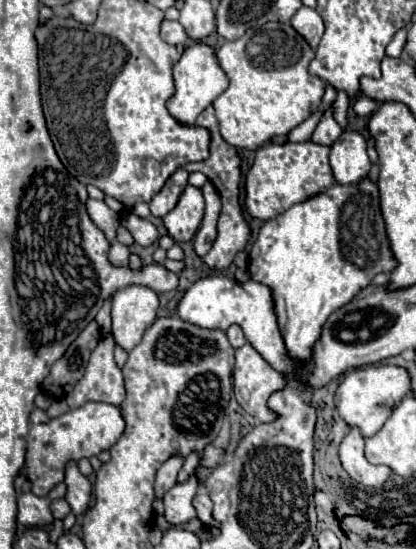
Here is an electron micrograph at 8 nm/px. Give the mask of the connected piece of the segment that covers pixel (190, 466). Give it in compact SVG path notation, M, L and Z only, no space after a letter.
M197 451L189 453L189 455L185 457L185 465L183 465L183 469L181 469L181 473L179 473L177 481L185 481L185 479L187 479L187 477L189 477L189 475L195 471L197 463L199 463L199 455L197 455Z

